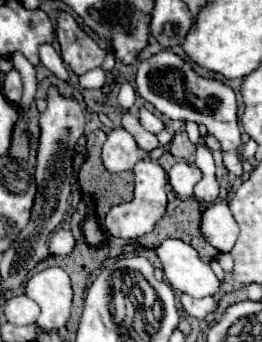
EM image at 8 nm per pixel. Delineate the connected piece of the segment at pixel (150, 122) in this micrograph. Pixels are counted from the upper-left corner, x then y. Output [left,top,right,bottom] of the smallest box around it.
[139,109,165,133]

